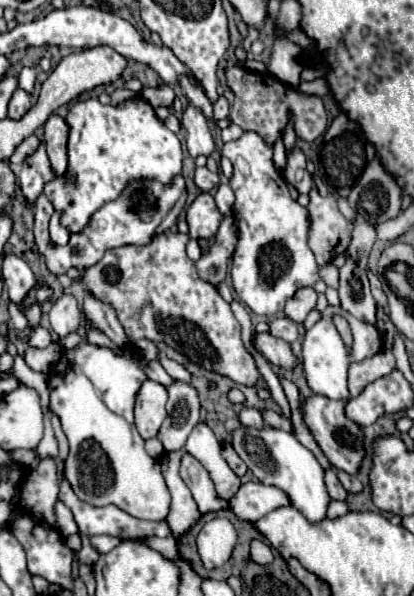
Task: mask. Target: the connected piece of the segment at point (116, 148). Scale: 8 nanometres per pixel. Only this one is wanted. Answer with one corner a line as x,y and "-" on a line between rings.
97,97
77,101
73,103
67,123
71,127
69,135
69,171
75,175
71,183
65,181
65,177
57,177
55,181
45,185
45,195
51,199
55,209
63,211
61,225
69,233
79,233
87,223
89,217
105,203
113,201
121,195
121,191
135,179
157,179
165,185
171,183
171,179
181,173
181,143
173,131
165,127
165,123
155,115
155,109
145,99
133,99
119,107
113,105
101,105

